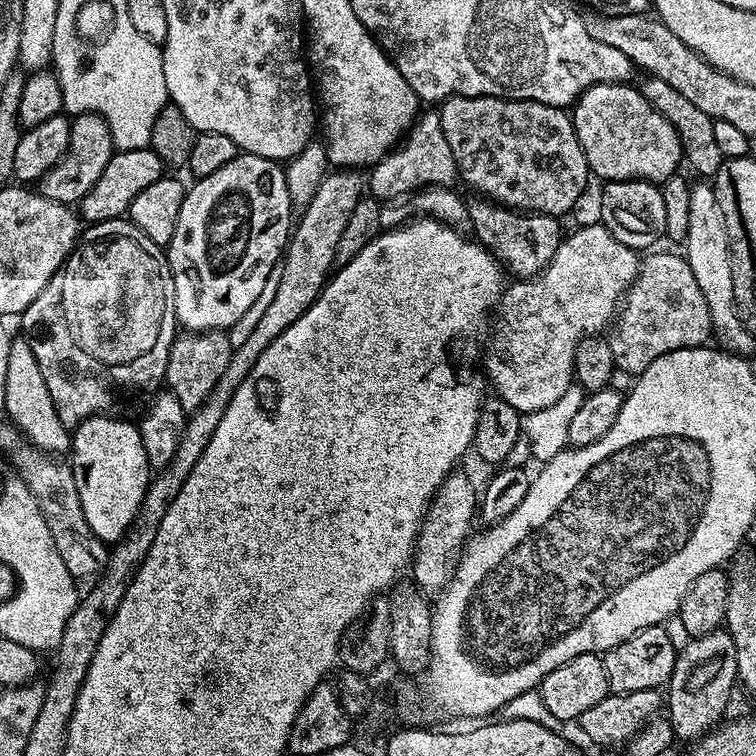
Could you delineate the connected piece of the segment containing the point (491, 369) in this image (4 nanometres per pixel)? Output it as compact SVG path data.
M597 222L588 224L569 236L567 233L561 239L554 258L550 258L539 276L520 278L515 281L513 288L512 285L505 287L498 305L500 321L497 324L495 321L494 331L482 360L482 368L491 387L492 384L496 387L495 395L510 402L510 406L514 406L514 410L522 414L554 406L554 402L558 402L558 398L562 398L562 394L573 387L574 356L578 350L578 342L603 333L600 331L613 323L628 287L636 281L637 271L637 249L626 247L612 233L611 228Z

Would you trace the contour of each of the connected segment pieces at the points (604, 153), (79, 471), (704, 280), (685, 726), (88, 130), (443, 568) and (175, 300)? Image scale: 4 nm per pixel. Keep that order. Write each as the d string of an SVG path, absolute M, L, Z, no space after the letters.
M628 82L591 84L576 99L575 105L571 109L572 125L593 177L601 176L601 181L604 182L634 179L663 182L679 169L676 168L679 164L682 164L680 139L674 126L670 126L668 119L640 93L639 87L631 88L632 86Z
M93 414L75 425L70 436L70 467L76 497L88 529L105 542L120 540L132 527L150 483L150 465L139 427L116 419L120 418L112 414Z
M708 182L693 183L688 189L690 194L690 226L688 233L682 241L683 255L688 261L690 270L694 274L694 278L698 281L698 288L702 290L702 294L706 298L706 304L710 310L710 318L712 319L712 331L715 339L720 339L719 343L723 345L727 351L733 354L748 354L754 344L754 337L748 333L740 315L736 309L734 302L734 274L732 273L732 251L728 245L728 231L726 230L726 218L722 218L722 206L718 206L718 198L716 197L715 187Z
M717 630L698 636L687 641L688 645L679 649L672 676L666 685L666 719L672 725L672 735L677 741L688 740L695 742L708 735L725 719L724 711L728 708L728 695L732 687L737 687L736 675L736 651L734 650L734 638L726 630Z
M81 112L71 117L70 144L58 163L53 165L38 181L38 191L59 204L75 205L94 186L94 182L114 155L112 135L106 122L96 112Z
M463 470L451 472L444 480L444 486L436 492L432 505L428 507L428 519L420 531L416 542L414 559L410 565L410 574L416 586L429 598L439 597L447 590L460 565L460 555L464 546L473 535L472 523L478 520L478 488Z
M244 152L243 154L236 155L233 160L223 164L222 167L218 170L214 170L209 176L199 177L195 183L196 185L194 185L193 188L189 187L184 193L184 200L180 203L174 232L166 245L168 268L172 272L172 308L174 309L177 325L188 332L228 330L231 329L231 324L234 323L239 316L244 315L248 307L250 307L263 292L264 283L267 282L268 275L270 275L270 280L274 269L277 267L278 261L281 259L284 246L288 242L290 229L294 224L294 212L292 216L294 197L287 186L285 169L281 167L277 161L256 156L252 152Z

